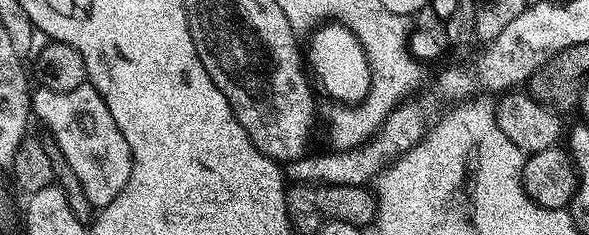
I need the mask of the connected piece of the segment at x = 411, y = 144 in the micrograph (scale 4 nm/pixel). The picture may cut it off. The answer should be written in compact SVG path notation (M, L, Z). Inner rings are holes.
M415 97L394 107L387 114L383 126L367 140L342 149L330 149L324 155L308 153L302 159L292 159L286 164L285 171L295 183L328 183L329 185L357 185L365 187L374 184L379 174L396 163L402 155L407 155L429 132L427 111Z

